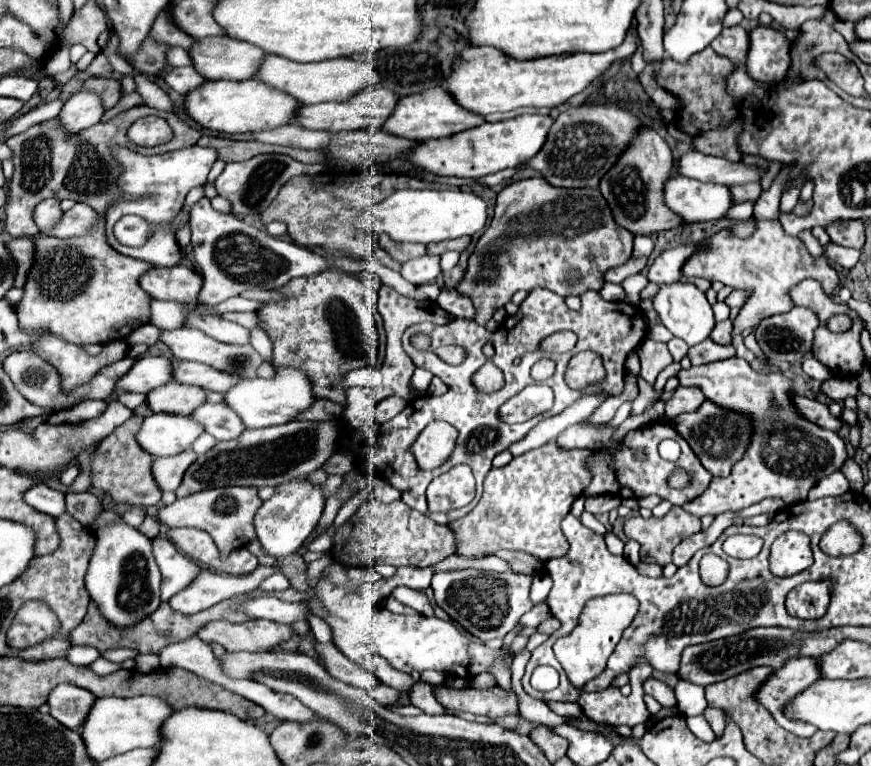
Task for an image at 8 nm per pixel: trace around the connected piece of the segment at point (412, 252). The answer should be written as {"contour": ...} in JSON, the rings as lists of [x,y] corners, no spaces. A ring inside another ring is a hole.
{"contour":[[[381,236],[381,248],[387,250],[397,262],[407,262],[417,256],[425,256],[425,244],[411,244],[411,242],[393,242],[389,236]]]}

